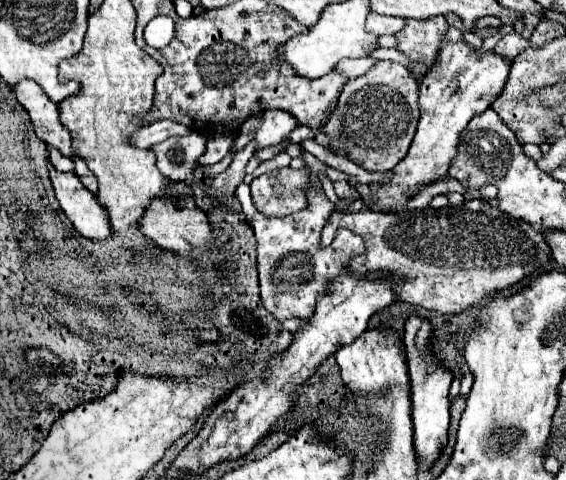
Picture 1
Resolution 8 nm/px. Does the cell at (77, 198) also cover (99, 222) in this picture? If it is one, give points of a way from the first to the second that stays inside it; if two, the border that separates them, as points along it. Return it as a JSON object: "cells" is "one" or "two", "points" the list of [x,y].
{"cells":"one","points":[[83,214]]}

